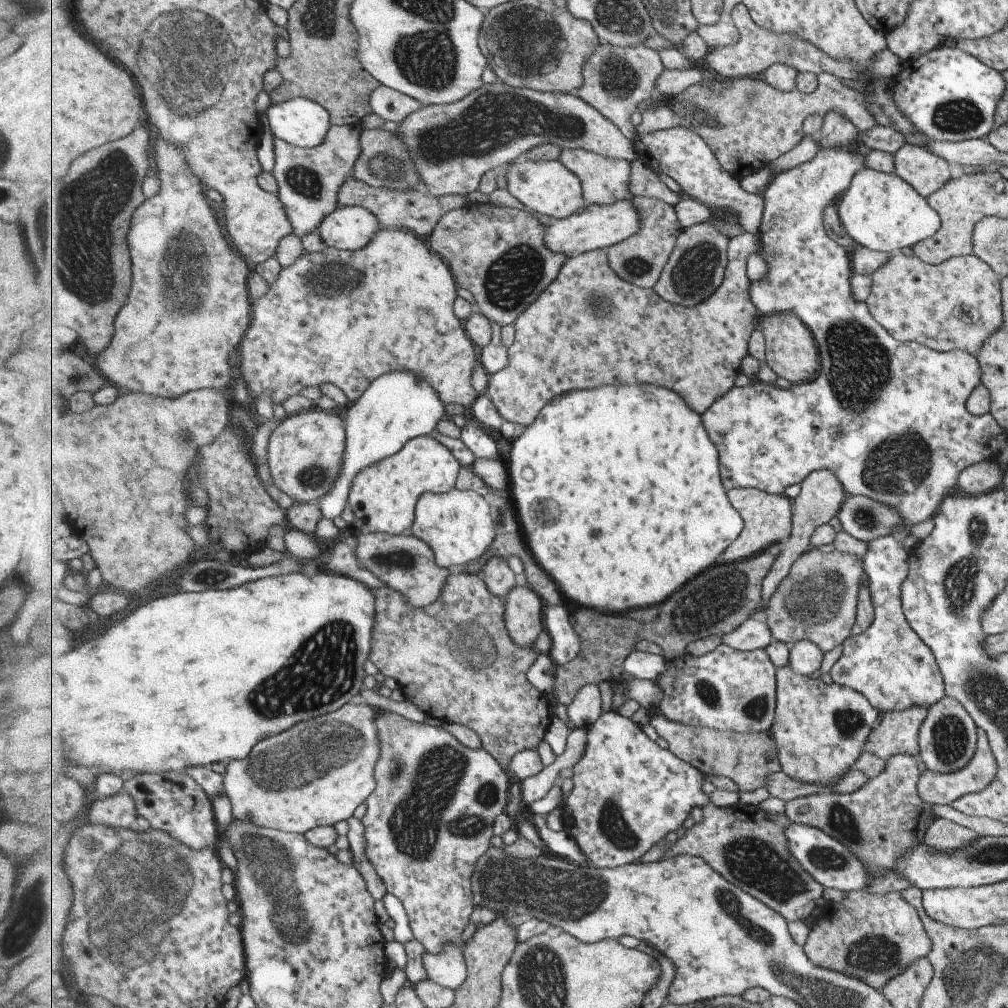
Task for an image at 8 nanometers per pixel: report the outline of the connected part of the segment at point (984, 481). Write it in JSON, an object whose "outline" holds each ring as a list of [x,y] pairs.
{"outline":[[[983,459],[963,467],[956,478],[956,484],[963,494],[980,495],[999,488],[1001,478],[996,460]]]}

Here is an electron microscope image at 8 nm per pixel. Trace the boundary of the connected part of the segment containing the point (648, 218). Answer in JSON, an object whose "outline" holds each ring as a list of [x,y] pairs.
{"outline":[[[633,197],[634,205],[642,212],[641,230],[632,237],[607,248],[613,270],[626,281],[637,286],[653,289],[660,281],[665,266],[668,265],[678,238],[684,229],[679,220],[676,207],[657,198]]]}

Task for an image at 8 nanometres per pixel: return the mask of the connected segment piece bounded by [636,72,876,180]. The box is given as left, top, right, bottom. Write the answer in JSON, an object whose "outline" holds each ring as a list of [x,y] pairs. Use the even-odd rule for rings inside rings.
{"outline":[[[820,72],[816,75],[816,87],[813,92],[787,92],[775,88],[770,82],[767,82],[763,76],[755,77],[737,77],[734,79],[719,78],[719,81],[711,85],[693,85],[687,88],[677,96],[665,96],[656,94],[658,98],[650,107],[647,107],[642,114],[641,124],[636,126],[637,134],[647,134],[665,129],[677,127],[685,127],[696,132],[703,140],[711,147],[716,159],[719,160],[721,166],[737,180],[741,180],[748,176],[749,173],[755,173],[759,169],[771,164],[773,161],[779,160],[784,154],[791,152],[803,140],[803,124],[805,119],[810,114],[818,114],[824,116],[829,111],[837,111],[849,122],[856,126],[857,132],[864,133],[872,128],[876,123],[873,120],[872,114],[868,111],[868,107],[864,102],[862,95],[855,89],[846,88],[837,80],[836,75]],[[675,102],[679,103],[694,103],[701,111],[696,117],[679,114],[673,110]],[[710,118],[716,121],[716,125],[710,126]]]}

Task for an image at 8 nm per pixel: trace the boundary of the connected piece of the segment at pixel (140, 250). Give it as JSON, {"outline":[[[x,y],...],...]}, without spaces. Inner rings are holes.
{"outline":[[[157,137],[152,160],[161,180],[161,192],[155,198],[146,200],[132,220],[128,234],[134,265],[132,292],[129,302],[117,315],[115,337],[109,348],[94,357],[108,385],[115,385],[129,393],[143,392],[164,399],[179,399],[189,386],[185,386],[185,378],[169,374],[191,374],[195,372],[191,368],[199,368],[197,374],[201,374],[201,366],[232,364],[231,354],[238,350],[252,324],[252,300],[247,280],[254,268],[231,246],[221,220],[217,220],[213,212],[213,202],[209,202],[210,189],[191,170],[185,154],[177,146],[171,146],[165,138]],[[185,298],[203,298],[205,302],[183,302]]]}

